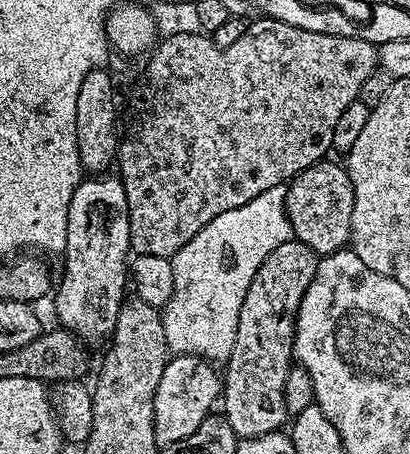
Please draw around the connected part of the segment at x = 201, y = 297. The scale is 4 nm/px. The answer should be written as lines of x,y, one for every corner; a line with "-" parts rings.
281,184
272,186
272,190
264,190
264,194
256,194
252,202
244,206
236,206
236,210
224,210
196,238
192,238
175,254
170,265
174,275
174,293
161,309
166,346
171,353
201,356
203,360
224,362
232,354
232,346
236,342
236,326
240,322
240,306
244,306
244,294
248,294
248,286
252,286
252,278
256,278
256,270
284,242
294,235
290,219
286,213
286,188

